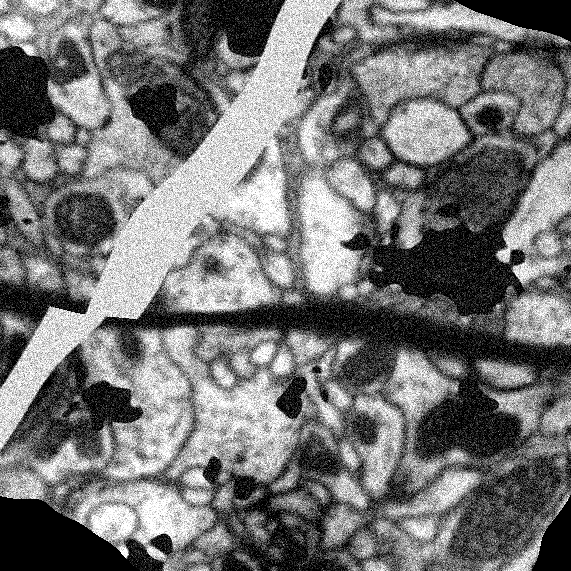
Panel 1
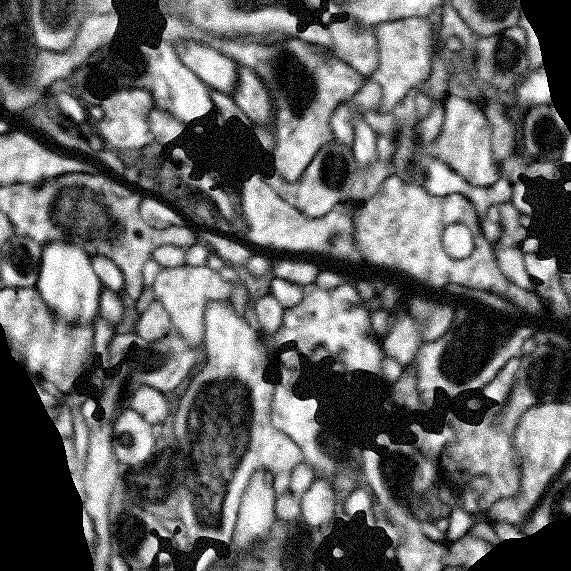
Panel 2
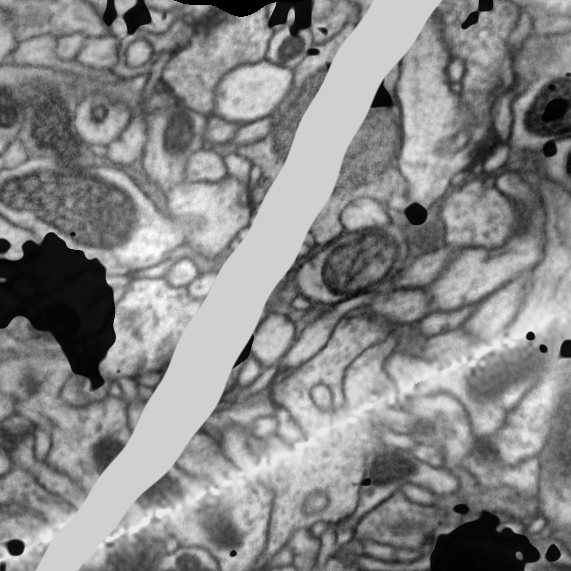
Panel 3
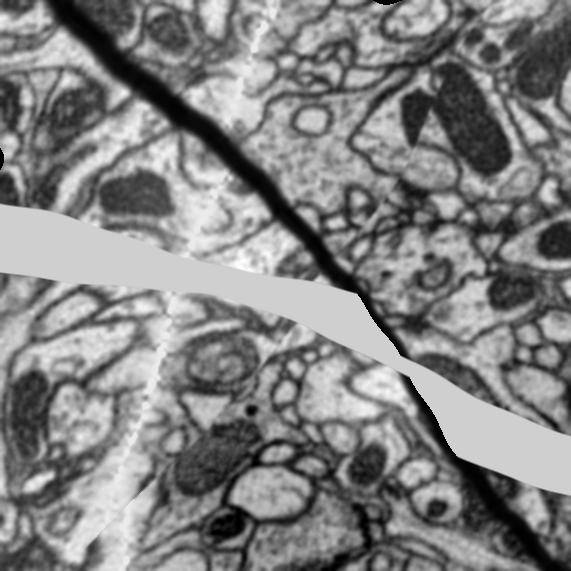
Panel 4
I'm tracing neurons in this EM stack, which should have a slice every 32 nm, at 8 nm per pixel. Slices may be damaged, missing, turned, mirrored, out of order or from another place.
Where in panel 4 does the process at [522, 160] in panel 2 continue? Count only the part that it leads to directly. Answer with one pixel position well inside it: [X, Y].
[270, 45]

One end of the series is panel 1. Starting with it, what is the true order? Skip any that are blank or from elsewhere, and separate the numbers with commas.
1, 3, 4, 2

